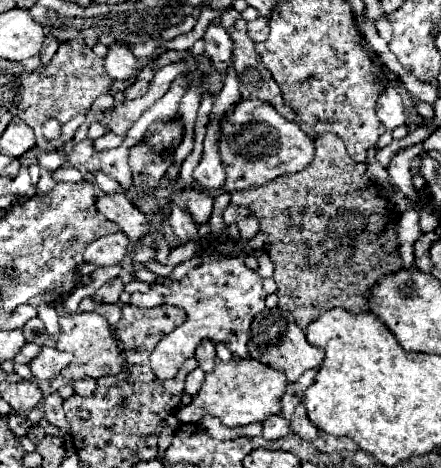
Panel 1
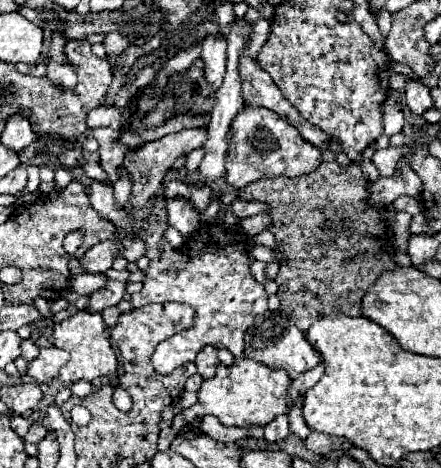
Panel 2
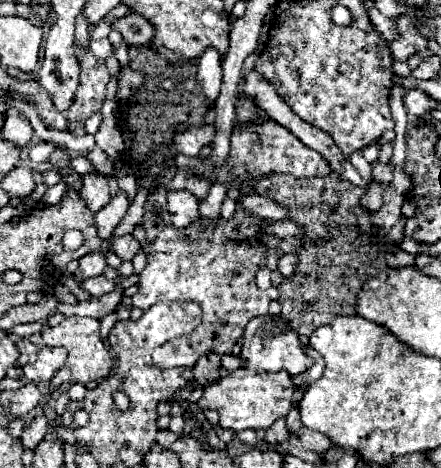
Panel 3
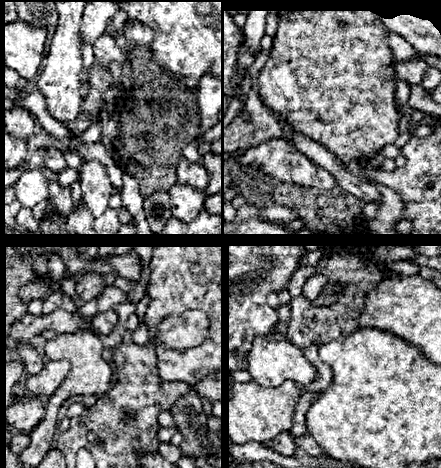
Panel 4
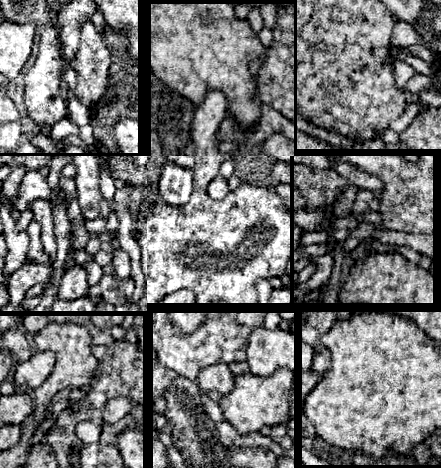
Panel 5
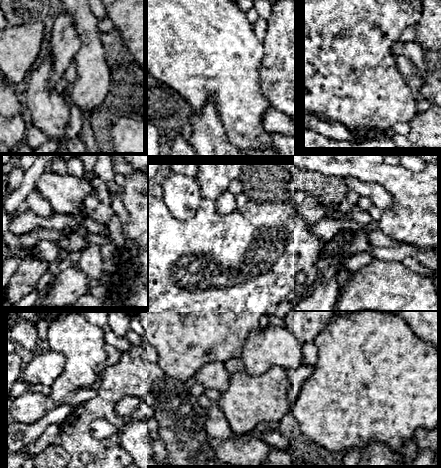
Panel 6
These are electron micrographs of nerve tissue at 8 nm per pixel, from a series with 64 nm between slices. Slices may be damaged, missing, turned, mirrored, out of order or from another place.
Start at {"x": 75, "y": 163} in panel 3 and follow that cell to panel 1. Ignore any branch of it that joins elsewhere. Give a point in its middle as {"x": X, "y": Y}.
{"x": 109, "y": 185}

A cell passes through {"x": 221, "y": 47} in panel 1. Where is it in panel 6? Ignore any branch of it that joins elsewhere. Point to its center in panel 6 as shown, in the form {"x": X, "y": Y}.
{"x": 224, "y": 293}

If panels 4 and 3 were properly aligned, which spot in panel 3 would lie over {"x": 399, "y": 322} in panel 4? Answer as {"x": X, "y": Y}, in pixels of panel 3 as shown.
{"x": 391, "y": 311}

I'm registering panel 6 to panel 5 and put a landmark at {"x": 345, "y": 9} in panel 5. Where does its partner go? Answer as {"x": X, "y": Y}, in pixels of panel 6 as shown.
{"x": 353, "y": 8}

